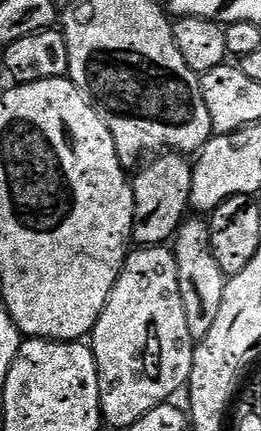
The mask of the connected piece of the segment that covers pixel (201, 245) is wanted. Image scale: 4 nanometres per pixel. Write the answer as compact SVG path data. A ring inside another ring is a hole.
M194 214L182 221L174 234L172 251L176 258L176 278L180 282L180 299L184 302L184 315L188 322L188 334L195 342L205 338L216 323L220 302L224 302L224 286L228 279L220 270L212 254L210 225L201 215Z

